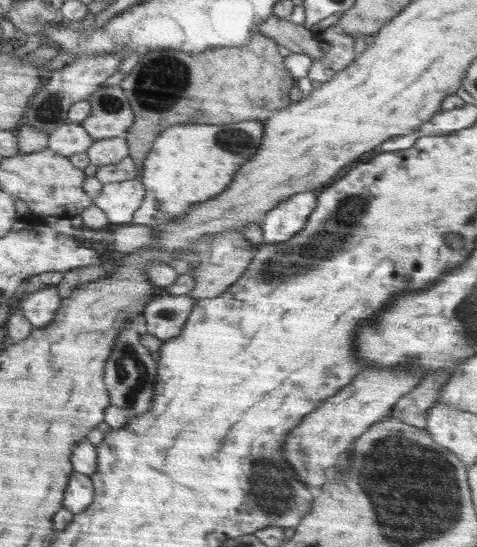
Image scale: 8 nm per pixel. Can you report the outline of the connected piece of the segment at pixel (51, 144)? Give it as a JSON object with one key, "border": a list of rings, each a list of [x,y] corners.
{"border":[[[65,120],[65,124],[61,124],[48,135],[48,147],[67,157],[71,154],[85,153],[92,142],[87,130],[80,123],[69,120]]]}

